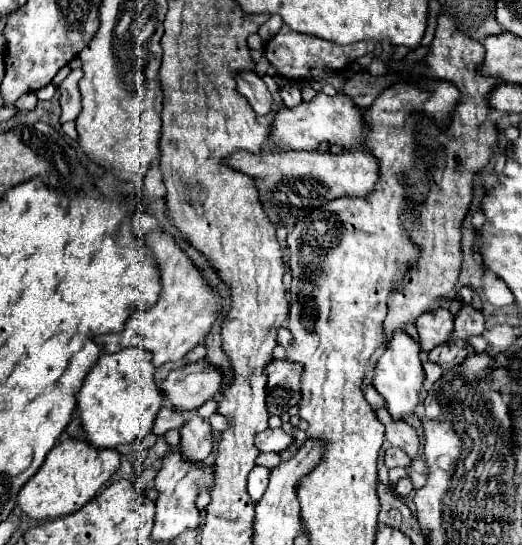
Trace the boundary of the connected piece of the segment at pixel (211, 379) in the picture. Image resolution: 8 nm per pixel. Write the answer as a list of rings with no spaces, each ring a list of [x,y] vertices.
[[[206,361],[190,363],[182,369],[174,369],[160,383],[164,399],[176,411],[192,411],[212,399],[224,387],[222,373]]]

